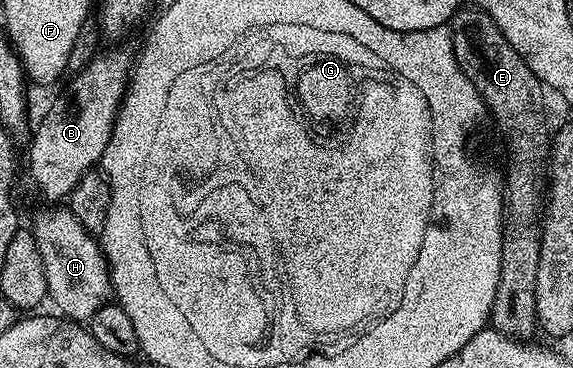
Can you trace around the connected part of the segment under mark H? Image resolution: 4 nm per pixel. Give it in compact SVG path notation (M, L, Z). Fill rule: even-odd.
M49 208L31 226L35 244L39 244L39 256L43 260L43 272L49 289L48 297L58 306L66 319L88 320L95 311L111 298L109 263L98 239L89 234L75 220L67 208ZM61 209L61 210L57 210Z

